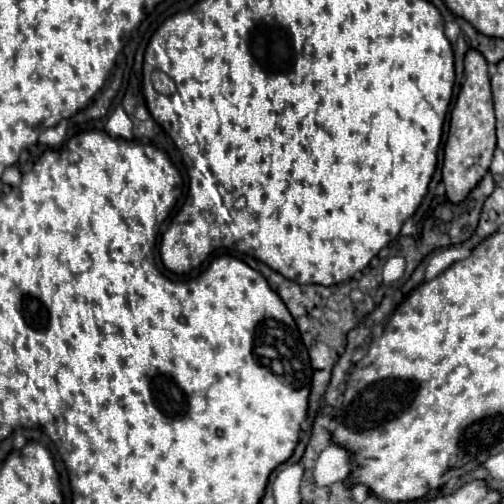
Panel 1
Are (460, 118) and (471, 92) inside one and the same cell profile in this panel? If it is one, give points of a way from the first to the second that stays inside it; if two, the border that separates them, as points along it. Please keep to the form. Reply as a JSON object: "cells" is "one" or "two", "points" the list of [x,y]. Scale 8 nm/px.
{"cells":"one","points":[[462,104]]}

